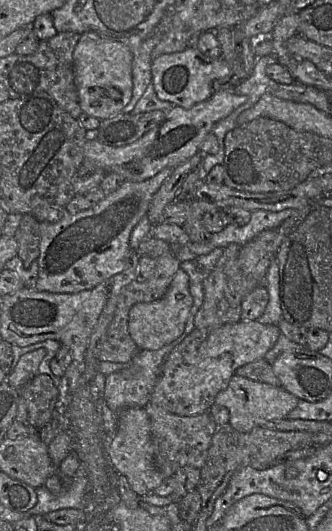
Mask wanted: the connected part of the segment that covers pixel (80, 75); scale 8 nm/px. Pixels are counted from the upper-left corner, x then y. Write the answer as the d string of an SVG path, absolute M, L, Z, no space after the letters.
M87 31L74 49L74 78L83 112L105 120L122 112L133 93L132 60L129 47L119 40Z

